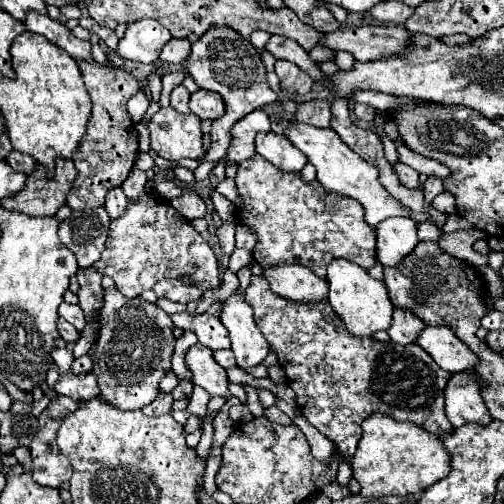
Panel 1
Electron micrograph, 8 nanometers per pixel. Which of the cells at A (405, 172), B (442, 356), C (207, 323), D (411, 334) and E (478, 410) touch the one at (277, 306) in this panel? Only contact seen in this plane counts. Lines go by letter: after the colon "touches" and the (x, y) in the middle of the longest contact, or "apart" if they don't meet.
A: apart
B: touches (433, 358)
C: apart
D: touches (401, 344)
E: touches (444, 403)

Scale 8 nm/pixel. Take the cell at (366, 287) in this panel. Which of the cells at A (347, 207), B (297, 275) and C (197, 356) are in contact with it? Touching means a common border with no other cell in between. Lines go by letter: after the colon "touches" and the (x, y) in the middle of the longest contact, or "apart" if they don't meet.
A: touches (345, 259)
B: touches (328, 289)
C: apart

